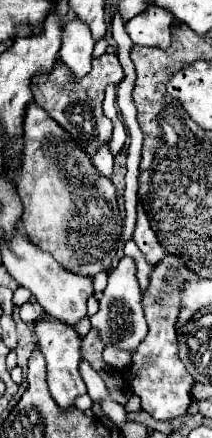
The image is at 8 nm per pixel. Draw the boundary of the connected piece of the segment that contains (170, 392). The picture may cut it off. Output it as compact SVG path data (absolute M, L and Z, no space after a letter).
M169 253L157 265L153 265L149 275L149 287L143 293L143 313L149 325L149 333L131 353L131 365L121 371L121 377L127 387L131 387L131 393L141 399L141 409L157 421L185 415L191 405L191 389L195 385L195 379L189 375L183 361L177 357L175 323L181 309L181 289L185 281L195 277L195 271L191 271L179 257Z

